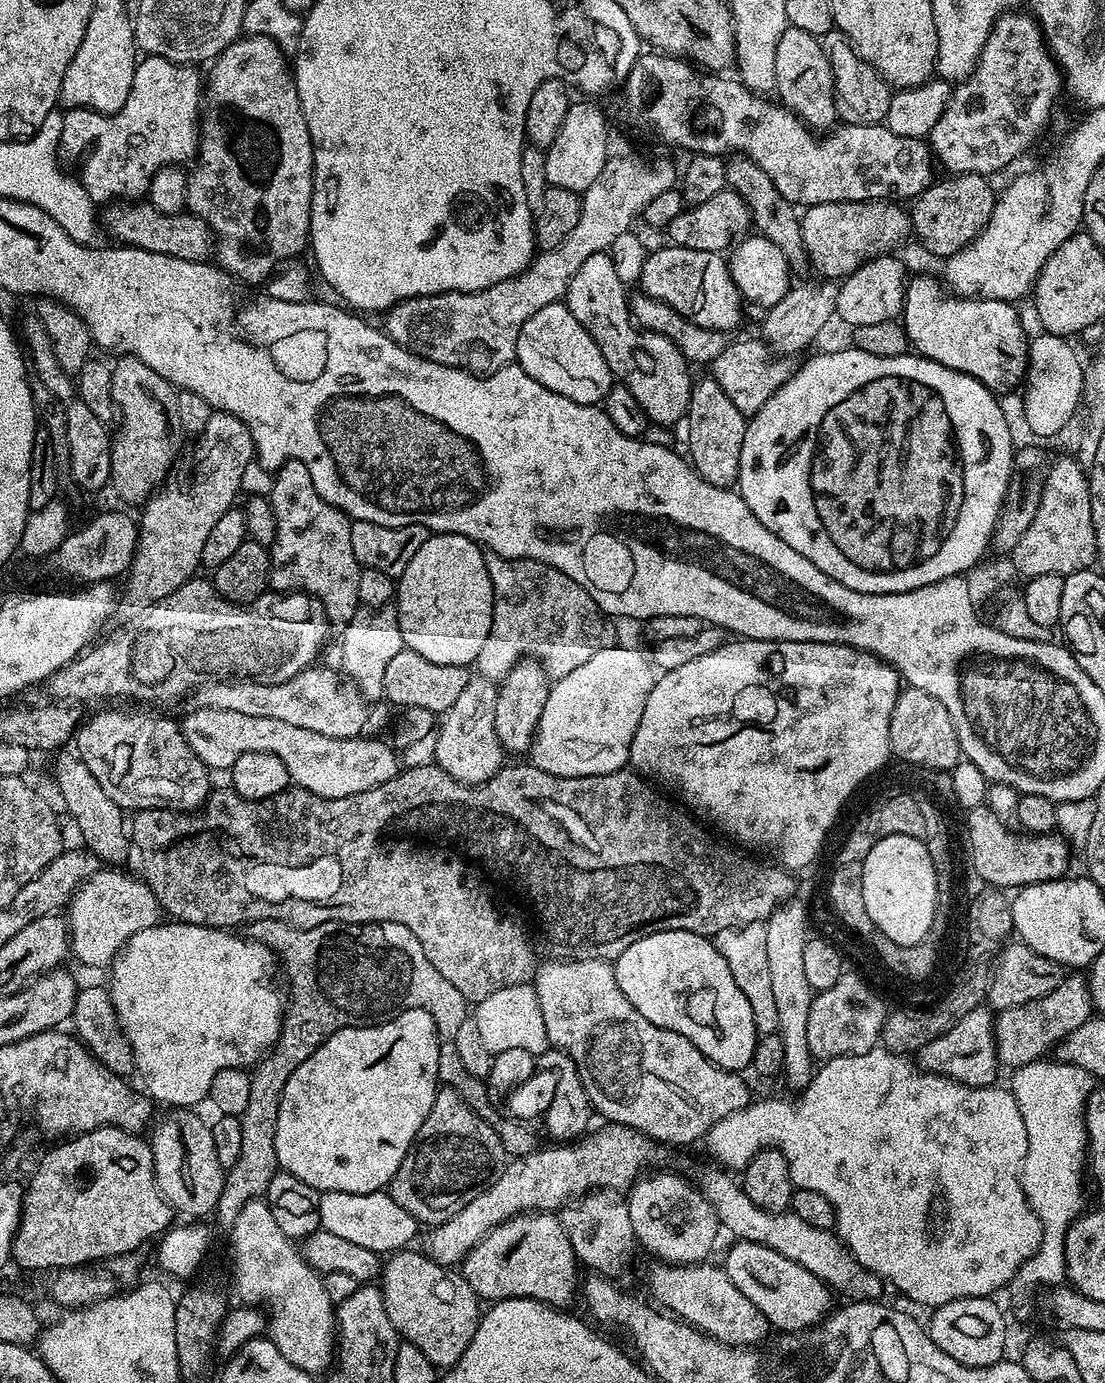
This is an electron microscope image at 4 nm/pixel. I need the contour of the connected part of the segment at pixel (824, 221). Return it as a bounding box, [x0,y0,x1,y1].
[800,200,912,282]

